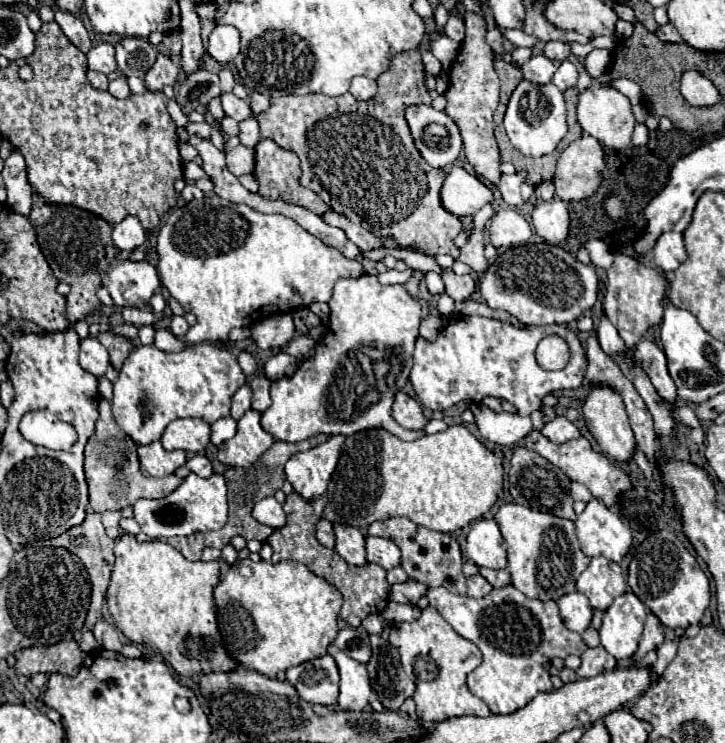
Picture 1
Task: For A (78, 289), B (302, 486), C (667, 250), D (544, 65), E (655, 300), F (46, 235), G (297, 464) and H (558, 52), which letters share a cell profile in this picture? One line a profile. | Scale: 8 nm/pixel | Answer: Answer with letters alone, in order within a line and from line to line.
A F
B G
C
D
E
H

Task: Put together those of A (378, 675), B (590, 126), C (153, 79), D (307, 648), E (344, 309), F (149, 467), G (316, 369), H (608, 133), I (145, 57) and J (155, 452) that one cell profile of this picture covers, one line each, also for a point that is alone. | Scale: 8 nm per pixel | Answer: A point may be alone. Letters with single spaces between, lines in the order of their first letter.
A
B H
C
D
E G
F J
I

